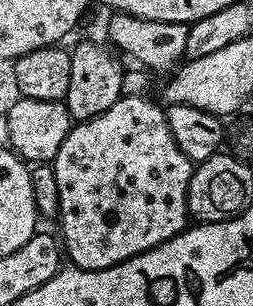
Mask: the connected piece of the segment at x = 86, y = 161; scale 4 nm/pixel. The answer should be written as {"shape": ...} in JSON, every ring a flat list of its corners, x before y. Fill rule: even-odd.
{"shape":[[149,95,145,96,123,96,115,104,108,106,104,114,100,114,91,120,83,120,75,123,70,132,64,138,64,143,60,145,60,150,56,158,52,161,52,167,56,174,56,186,60,190,60,206,56,223,62,227,60,231,60,243,68,257,69,263,76,268,82,268,85,272,104,272,117,269,125,265,136,254,152,250,168,238,180,234,188,226,188,213,186,203,188,202,188,182,192,178,195,165,186,157,184,150,176,146,176,138,172,138,172,130,168,130,168,118,166,117,166,108,158,105,156,101,150,100]]}

